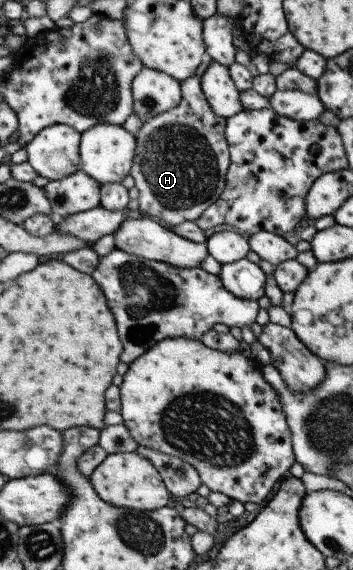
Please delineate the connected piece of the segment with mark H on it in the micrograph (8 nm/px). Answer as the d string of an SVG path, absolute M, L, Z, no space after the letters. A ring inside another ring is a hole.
M191 76L180 82L180 101L175 108L142 122L134 134L135 156L128 172L138 192L138 209L172 229L179 223L194 221L219 198L229 164L228 144L224 137L226 119L217 116L207 104L200 87L200 78Z

